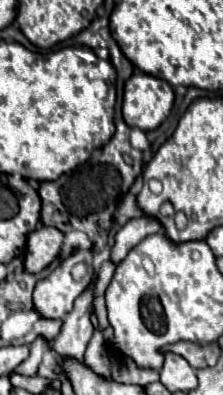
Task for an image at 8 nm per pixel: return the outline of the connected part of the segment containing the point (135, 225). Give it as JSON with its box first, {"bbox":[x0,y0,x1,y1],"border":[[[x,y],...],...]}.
{"bbox":[111,216,161,264],"border":[[[141,216],[141,218],[129,220],[115,234],[115,244],[111,250],[111,262],[119,264],[129,254],[131,248],[135,248],[145,236],[155,234],[155,232],[161,232],[161,224],[155,218]]]}

